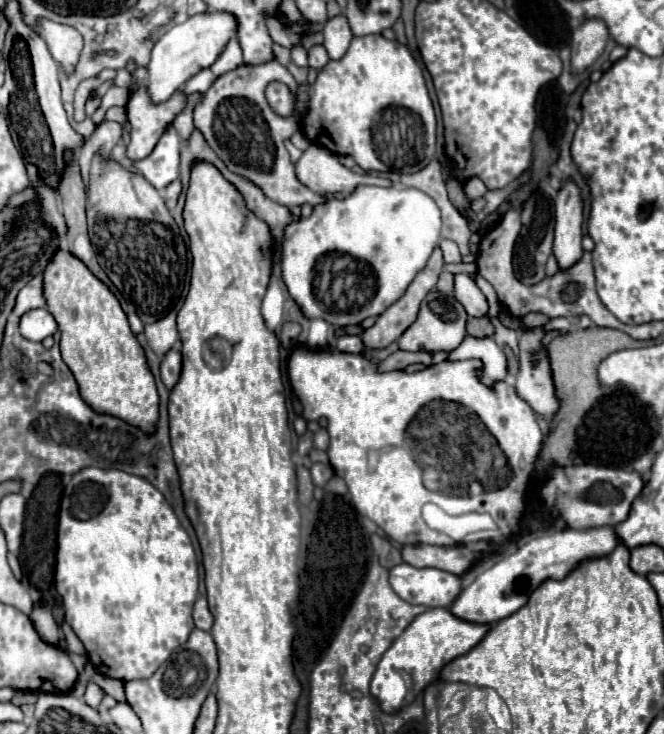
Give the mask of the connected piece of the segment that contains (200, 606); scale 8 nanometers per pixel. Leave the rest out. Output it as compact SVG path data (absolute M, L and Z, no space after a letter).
M200 597L200 599L196 601L196 605L194 605L194 623L196 623L196 627L202 629L202 631L210 631L210 629L212 629L214 617L212 617L212 613L210 613L210 609L208 609L206 597Z

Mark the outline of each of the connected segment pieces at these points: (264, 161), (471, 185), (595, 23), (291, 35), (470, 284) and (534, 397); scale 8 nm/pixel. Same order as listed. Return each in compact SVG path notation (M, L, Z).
M270 61L266 65L240 65L234 71L220 75L212 87L204 93L202 103L194 109L194 125L204 133L208 145L224 159L230 171L240 173L252 179L270 199L292 207L292 205L322 205L326 197L310 191L296 177L296 167L290 161L290 153L284 147L284 139L290 139L296 131L302 129L300 115L292 113L288 117L280 117L272 111L266 101L266 87L272 81L280 81L288 85L292 95L298 91L298 83L282 67L278 61Z
M470 177L466 183L464 183L464 193L468 199L476 199L476 197L482 197L486 193L486 185L478 179L478 177Z
M590 19L582 23L572 35L572 59L570 67L574 75L584 73L604 51L608 41L608 29L602 21Z
M270 17L268 19L268 29L270 29L270 37L274 39L274 43L286 47L286 49L292 49L294 45L300 45L302 43L302 35L300 33L294 33L290 27L282 25L280 19L274 19Z
M464 273L454 275L454 297L464 305L466 313L472 317L482 317L488 311L486 297L478 289L478 285Z
M538 327L526 329L526 333L520 335L520 373L514 387L532 411L540 413L544 419L550 419L558 409L558 399L554 395L554 383L542 337L544 333Z

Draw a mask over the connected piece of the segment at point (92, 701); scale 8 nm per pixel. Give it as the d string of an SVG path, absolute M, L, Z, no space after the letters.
M88 683L86 693L84 693L84 701L86 701L90 707L98 707L102 699L104 699L104 691L102 691L96 683Z

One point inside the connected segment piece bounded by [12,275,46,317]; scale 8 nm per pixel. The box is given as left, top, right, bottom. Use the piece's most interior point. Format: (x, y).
(30, 297)

